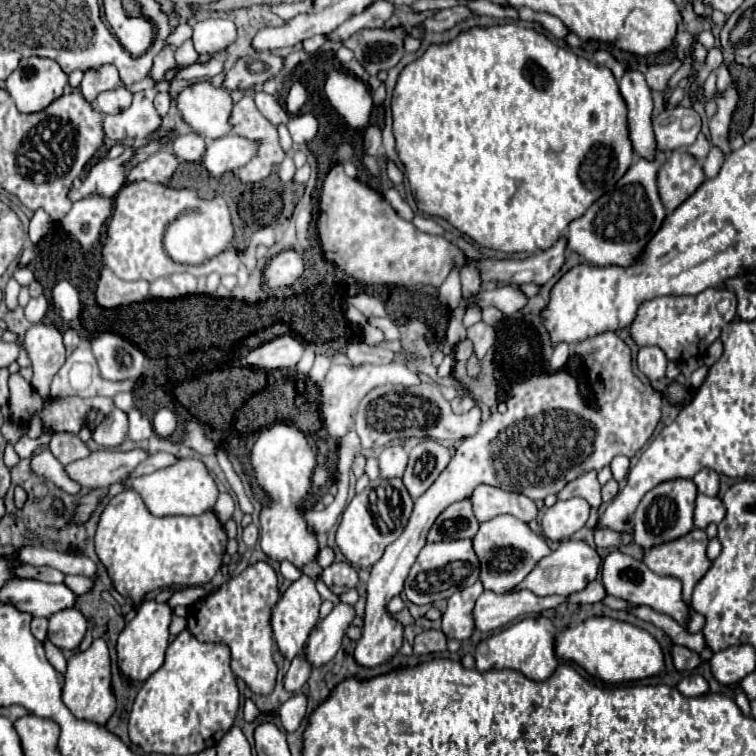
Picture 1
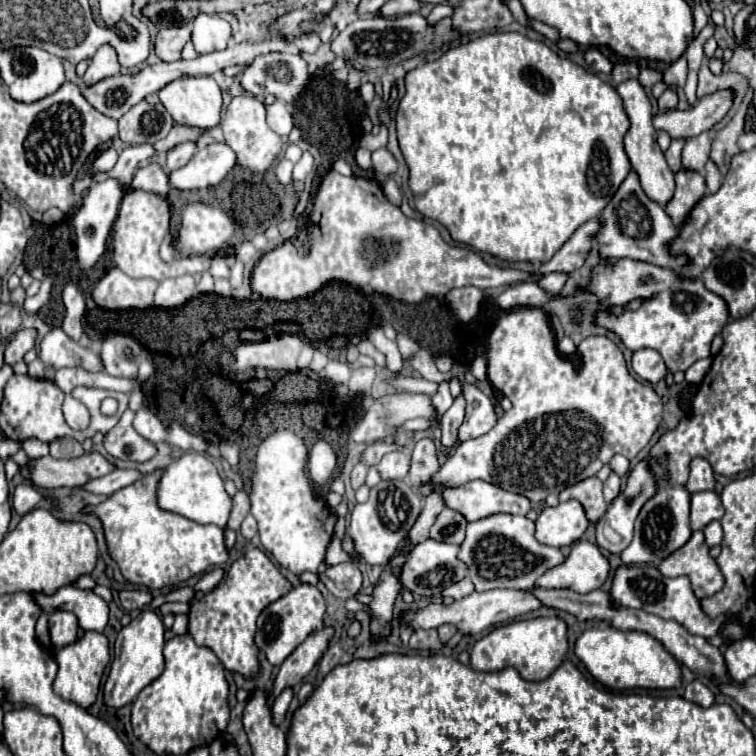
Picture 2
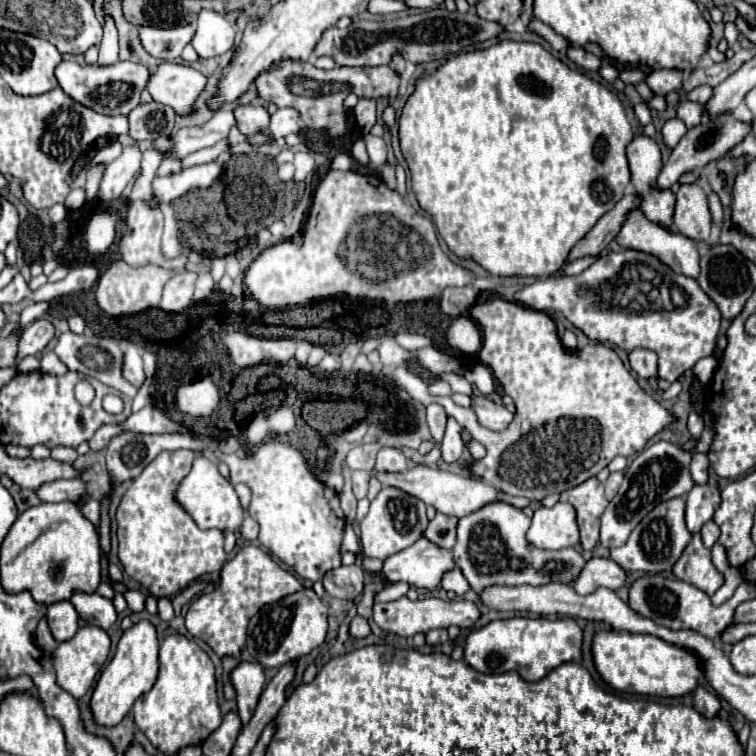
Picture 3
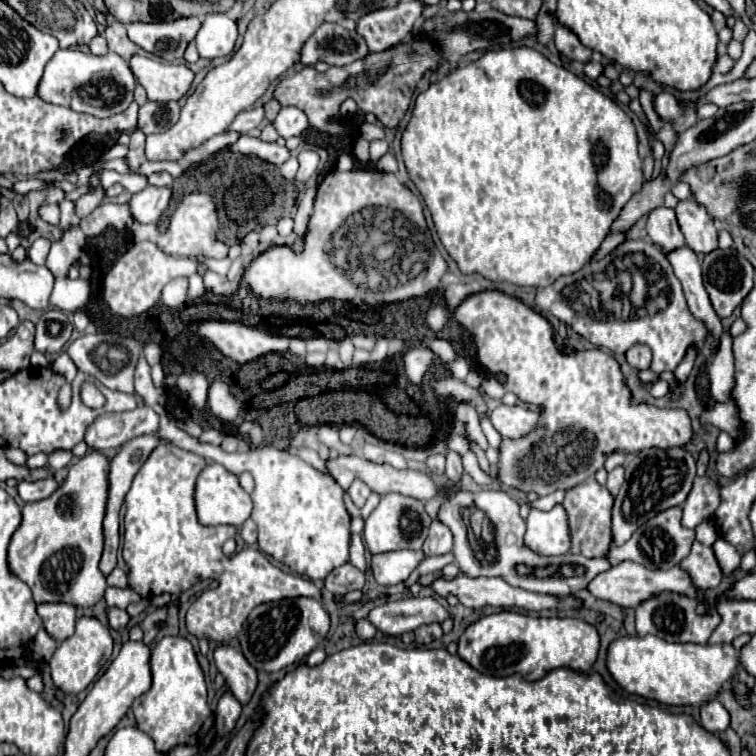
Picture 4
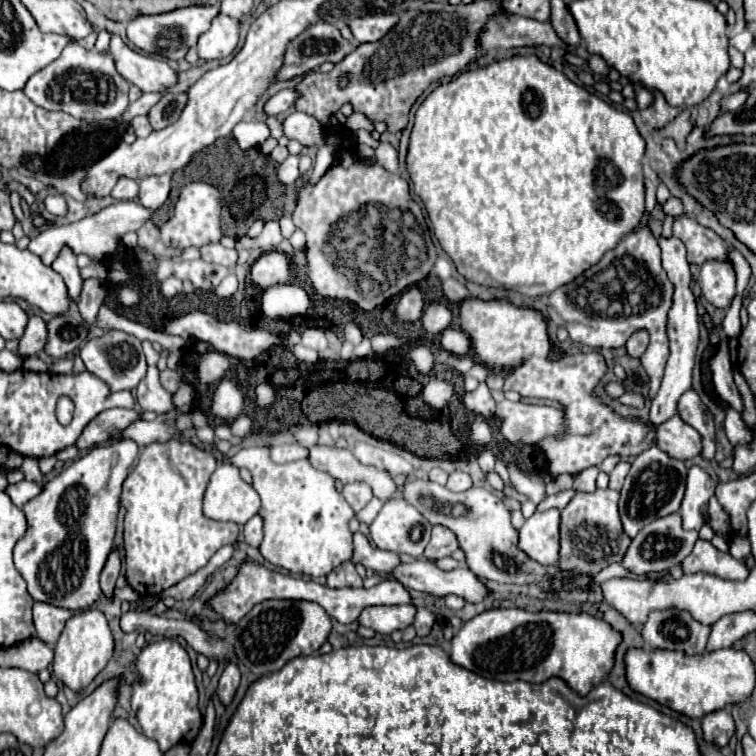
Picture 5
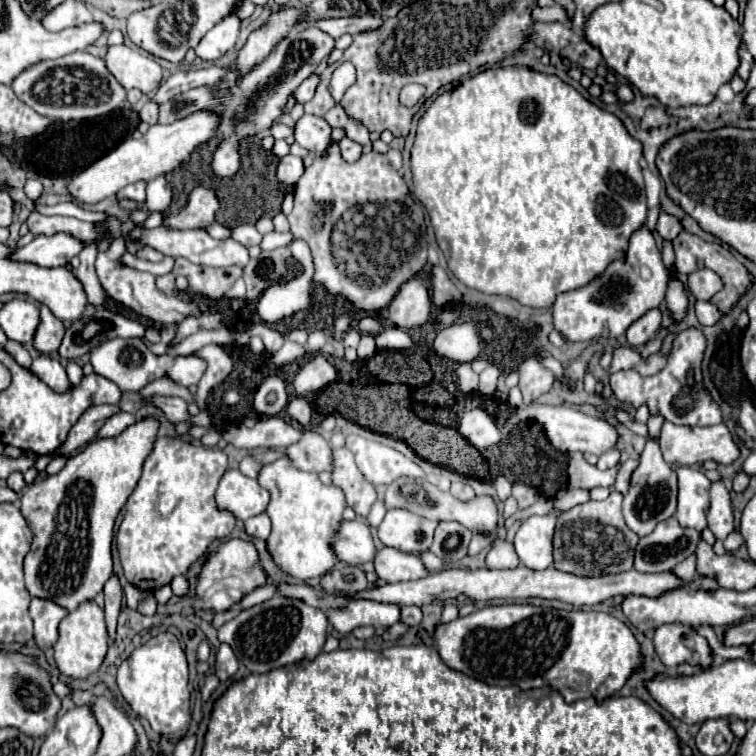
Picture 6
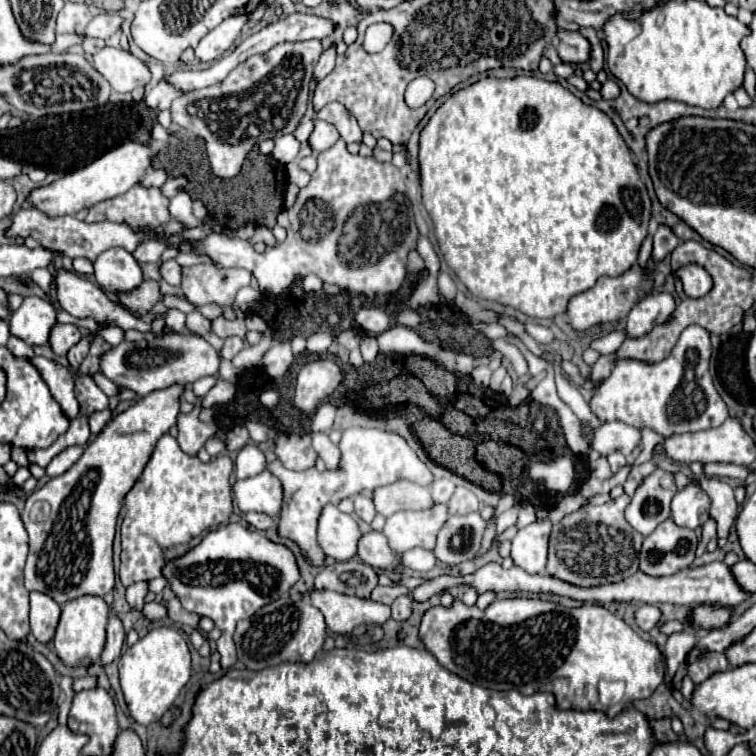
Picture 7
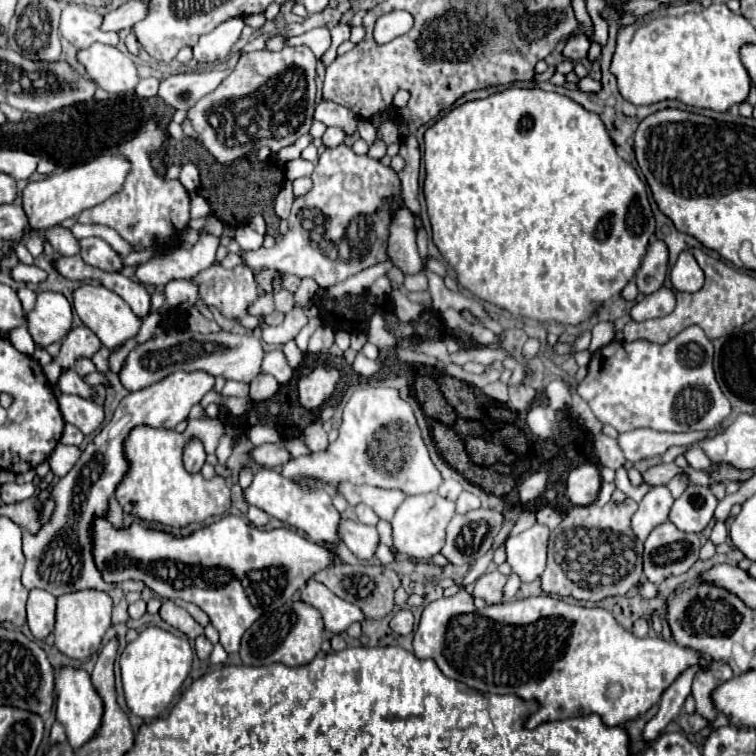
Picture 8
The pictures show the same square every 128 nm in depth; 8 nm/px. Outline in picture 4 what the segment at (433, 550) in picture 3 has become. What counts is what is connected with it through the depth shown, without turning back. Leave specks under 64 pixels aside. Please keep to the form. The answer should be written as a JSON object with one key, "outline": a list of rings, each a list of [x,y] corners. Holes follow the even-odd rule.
{"outline":[[[394,550],[384,554],[374,554],[370,558],[370,570],[378,580],[378,584],[392,586],[392,584],[404,582],[422,560],[424,560],[422,552]]]}

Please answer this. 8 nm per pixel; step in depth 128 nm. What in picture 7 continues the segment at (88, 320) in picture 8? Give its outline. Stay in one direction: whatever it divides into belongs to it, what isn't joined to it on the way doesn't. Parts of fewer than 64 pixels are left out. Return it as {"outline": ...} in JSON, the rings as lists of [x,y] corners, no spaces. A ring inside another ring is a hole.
{"outline":[[[60,270],[56,284],[62,308],[74,318],[94,318],[98,324],[114,324],[122,330],[132,328],[132,314],[112,302],[108,294],[88,278]]]}

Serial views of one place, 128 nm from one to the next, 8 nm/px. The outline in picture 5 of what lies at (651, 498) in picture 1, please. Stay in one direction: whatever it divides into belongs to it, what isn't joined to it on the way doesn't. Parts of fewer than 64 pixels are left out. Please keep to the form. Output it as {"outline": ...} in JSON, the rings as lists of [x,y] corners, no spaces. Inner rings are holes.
{"outline":[[[670,514],[670,516],[658,518],[658,520],[650,522],[648,526],[644,526],[638,532],[638,536],[632,540],[628,552],[622,560],[622,566],[626,566],[630,572],[636,572],[636,574],[646,574],[652,570],[670,568],[674,564],[680,564],[692,552],[692,546],[696,544],[696,540],[698,540],[698,532],[684,530],[680,514]]]}

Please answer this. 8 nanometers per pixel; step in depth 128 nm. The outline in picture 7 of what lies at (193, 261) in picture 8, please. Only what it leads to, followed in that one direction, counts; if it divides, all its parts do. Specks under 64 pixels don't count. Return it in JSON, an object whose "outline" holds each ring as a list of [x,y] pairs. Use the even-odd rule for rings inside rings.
{"outline":[[[166,260],[162,262],[162,278],[172,284],[172,286],[180,286],[182,280],[182,266],[176,260]]]}

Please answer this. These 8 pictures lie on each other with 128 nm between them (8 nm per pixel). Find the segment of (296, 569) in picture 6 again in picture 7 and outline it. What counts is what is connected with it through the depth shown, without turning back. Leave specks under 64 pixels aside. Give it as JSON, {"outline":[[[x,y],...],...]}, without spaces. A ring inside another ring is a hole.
{"outline":[[[360,428],[360,430],[347,430],[339,442],[340,464],[336,470],[324,470],[318,472],[316,468],[308,468],[302,472],[294,472],[284,468],[278,460],[274,460],[268,470],[280,478],[284,486],[284,504],[280,512],[280,524],[278,532],[280,536],[286,536],[294,542],[298,542],[300,548],[304,548],[310,556],[310,560],[318,566],[324,560],[324,552],[320,550],[316,542],[316,522],[320,516],[320,510],[324,504],[360,494],[364,490],[374,490],[378,486],[392,484],[400,478],[416,482],[420,486],[430,486],[434,476],[428,470],[428,466],[416,456],[416,452],[408,446],[408,442],[398,434],[390,430],[380,428]]]}

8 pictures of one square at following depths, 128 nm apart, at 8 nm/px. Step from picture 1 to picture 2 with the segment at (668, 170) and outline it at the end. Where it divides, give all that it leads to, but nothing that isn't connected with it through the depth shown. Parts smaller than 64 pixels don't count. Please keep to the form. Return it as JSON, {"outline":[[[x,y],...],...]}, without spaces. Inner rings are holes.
{"outline":[[[680,170],[676,174],[676,192],[672,200],[666,204],[666,214],[676,222],[676,226],[684,226],[684,218],[688,218],[688,210],[700,202],[706,194],[706,182],[698,172],[686,172]]]}

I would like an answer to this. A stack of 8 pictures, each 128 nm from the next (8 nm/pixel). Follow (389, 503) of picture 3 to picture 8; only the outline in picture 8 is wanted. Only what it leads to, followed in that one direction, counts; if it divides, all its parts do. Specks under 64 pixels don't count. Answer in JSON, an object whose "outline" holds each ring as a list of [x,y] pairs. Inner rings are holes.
{"outline":[[[428,492],[420,496],[406,498],[394,514],[392,520],[392,540],[400,552],[408,552],[412,556],[434,556],[442,550],[446,538],[446,526],[456,514],[456,504],[442,498],[438,492]]]}

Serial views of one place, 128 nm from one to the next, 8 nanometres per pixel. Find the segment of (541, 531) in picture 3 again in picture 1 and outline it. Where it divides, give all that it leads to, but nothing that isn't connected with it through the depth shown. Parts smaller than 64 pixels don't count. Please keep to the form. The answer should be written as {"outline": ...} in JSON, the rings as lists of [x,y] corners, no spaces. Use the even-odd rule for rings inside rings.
{"outline":[[[584,498],[558,500],[552,508],[548,508],[542,516],[542,534],[546,540],[562,542],[576,534],[588,520],[590,506]]]}

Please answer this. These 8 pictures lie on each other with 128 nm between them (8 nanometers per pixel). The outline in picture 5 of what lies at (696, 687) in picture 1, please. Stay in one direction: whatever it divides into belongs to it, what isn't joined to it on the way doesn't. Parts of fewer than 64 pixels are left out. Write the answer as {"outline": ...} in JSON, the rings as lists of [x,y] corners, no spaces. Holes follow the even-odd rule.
{"outline":[[[726,710],[706,714],[702,718],[702,732],[706,742],[712,742],[718,748],[724,748],[734,736],[734,718]]]}

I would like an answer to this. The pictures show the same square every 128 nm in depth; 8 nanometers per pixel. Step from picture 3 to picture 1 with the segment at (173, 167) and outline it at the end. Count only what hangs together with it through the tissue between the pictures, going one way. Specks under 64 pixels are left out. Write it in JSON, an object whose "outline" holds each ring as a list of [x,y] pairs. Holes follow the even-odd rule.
{"outline":[[[198,134],[178,136],[172,144],[172,152],[182,162],[200,162],[202,154],[204,154],[204,148],[206,148],[206,142]]]}

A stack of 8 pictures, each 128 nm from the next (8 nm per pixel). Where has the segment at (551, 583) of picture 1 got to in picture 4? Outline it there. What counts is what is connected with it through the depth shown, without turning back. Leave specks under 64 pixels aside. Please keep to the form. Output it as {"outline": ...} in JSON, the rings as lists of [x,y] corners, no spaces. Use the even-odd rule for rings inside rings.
{"outline":[[[622,562],[618,566],[612,566],[608,572],[598,574],[590,584],[588,584],[590,594],[594,594],[596,598],[608,600],[620,608],[636,608],[640,606],[640,602],[646,602],[648,598],[654,598],[656,594],[662,592],[674,592],[674,594],[684,594],[688,598],[692,598],[696,602],[696,612],[698,614],[708,614],[710,608],[716,608],[720,598],[708,598],[704,596],[696,584],[692,582],[692,578],[688,578],[688,572],[684,572],[680,566],[668,568],[668,570],[648,570],[640,564],[634,562]]]}

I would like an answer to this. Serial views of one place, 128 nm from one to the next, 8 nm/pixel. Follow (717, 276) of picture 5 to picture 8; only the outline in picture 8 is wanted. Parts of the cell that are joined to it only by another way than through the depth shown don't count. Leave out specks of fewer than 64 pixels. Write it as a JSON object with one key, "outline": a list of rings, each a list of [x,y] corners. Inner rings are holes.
{"outline":[[[688,250],[680,254],[678,262],[670,272],[670,278],[672,278],[672,286],[680,292],[696,292],[704,284],[704,272],[700,270],[698,262]]]}

